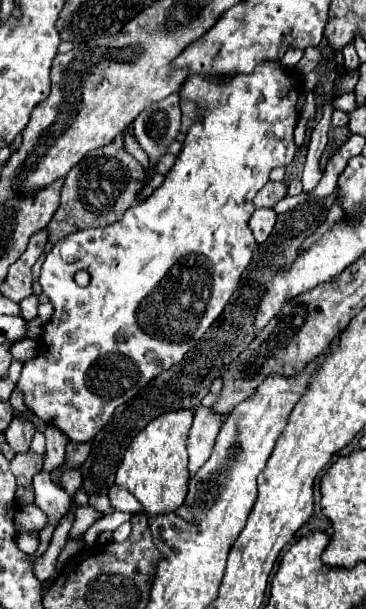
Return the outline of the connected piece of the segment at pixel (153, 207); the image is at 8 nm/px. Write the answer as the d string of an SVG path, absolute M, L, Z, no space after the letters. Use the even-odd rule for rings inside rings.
M280 60L264 62L264 64L256 66L252 74L234 74L234 76L222 76L222 78L214 78L214 80L212 80L212 76L210 78L188 76L188 80L180 88L180 98L192 100L198 106L200 114L198 114L196 122L188 128L186 138L182 142L182 150L176 156L176 162L170 168L170 172L164 176L164 182L154 190L154 194L146 202L134 204L132 208L128 208L128 212L124 212L122 220L118 220L116 224L110 224L106 228L88 228L88 230L74 232L74 234L66 236L64 240L56 242L52 246L52 250L46 254L46 260L42 264L42 272L40 272L40 284L42 284L42 292L50 298L50 302L54 306L54 314L52 314L52 320L46 324L44 336L40 340L38 356L24 362L20 380L16 384L16 388L24 394L26 408L34 416L38 416L46 424L58 428L60 432L64 432L76 444L92 440L100 432L100 428L104 428L104 424L112 418L112 412L120 404L128 402L152 378L156 378L160 372L172 368L180 358L184 358L184 354L190 348L194 348L196 340L200 340L200 336L222 314L224 306L228 304L230 296L234 294L234 290L240 284L242 272L252 262L252 254L256 250L252 230L248 228L248 220L250 220L252 212L256 210L252 198L268 182L270 170L276 168L276 166L288 166L292 162L294 154L296 154L296 144L294 144L294 134L292 132L294 132L294 126L296 126L296 120L298 120L296 102L300 98L300 92L302 92L302 74L296 68L282 66ZM78 270L86 270L90 274L90 284L84 286L84 288L80 288L74 282L74 274Z

